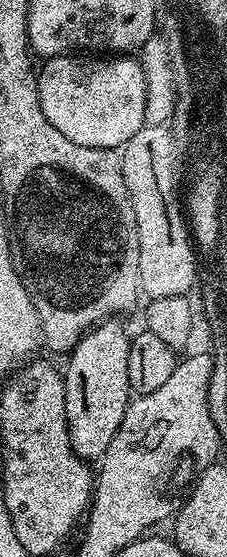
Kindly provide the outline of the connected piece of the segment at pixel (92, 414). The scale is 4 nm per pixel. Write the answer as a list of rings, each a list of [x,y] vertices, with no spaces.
[[[111,319],[102,321],[99,325],[95,325],[93,329],[87,331],[81,339],[76,343],[76,347],[71,349],[68,354],[66,369],[64,365],[64,380],[66,383],[66,418],[68,419],[68,435],[72,443],[72,451],[77,457],[81,457],[87,463],[97,462],[104,455],[104,451],[108,451],[108,443],[112,443],[112,438],[116,435],[116,430],[120,427],[120,419],[124,419],[124,411],[128,408],[132,400],[132,390],[128,383],[128,351],[130,350],[131,334],[126,333],[126,329],[121,325],[121,320]]]

